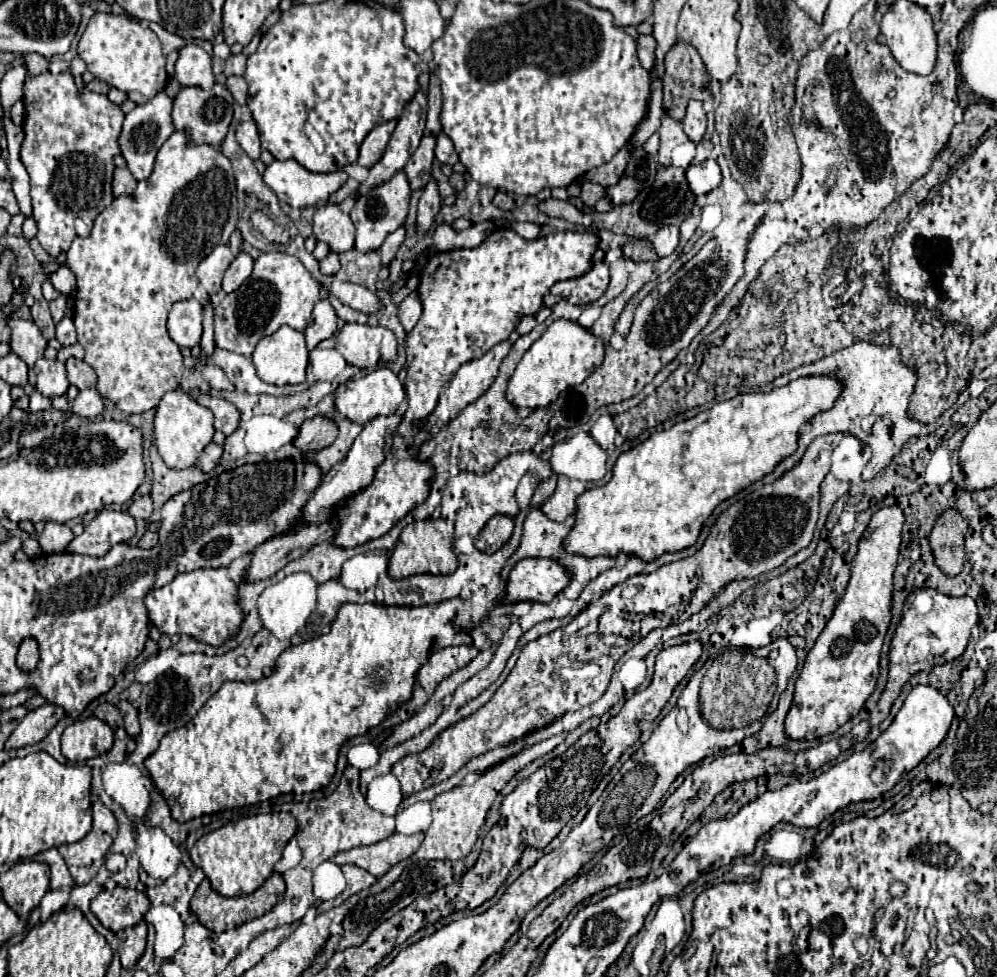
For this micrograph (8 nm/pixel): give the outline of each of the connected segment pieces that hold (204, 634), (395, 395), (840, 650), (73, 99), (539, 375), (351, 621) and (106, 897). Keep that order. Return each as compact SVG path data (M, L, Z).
M199 568L177 574L173 582L151 590L145 596L149 618L163 634L187 634L213 648L227 644L241 632L245 612L239 602L239 586L229 578L227 568Z
M377 368L375 372L363 378L353 378L335 390L335 410L347 420L357 424L365 424L377 416L389 416L399 408L403 400L405 400L405 390L399 378L389 368Z
M887 506L873 514L867 530L859 540L859 552L851 562L851 578L847 590L835 608L831 620L827 622L825 630L817 638L815 646L807 654L805 666L801 670L799 680L795 682L795 696L791 704L791 712L787 714L787 736L793 740L813 740L835 732L843 726L849 718L859 714L865 700L873 694L877 678L879 678L879 658L887 628L891 624L891 606L893 606L893 572L897 568L899 548L901 548L901 534L903 534L905 514L899 506Z
M45 70L39 76L27 76L23 84L25 120L23 120L23 142L21 142L21 162L31 176L31 200L33 200L33 218L37 222L37 240L43 250L57 258L67 252L73 238L89 236L95 224L95 218L113 202L111 180L115 172L113 158L121 156L119 132L123 126L123 110L113 104L107 96L91 92L87 86L77 88L71 72L53 74Z
M555 320L545 334L525 352L517 364L507 390L507 400L517 408L543 408L549 406L565 388L581 384L589 374L593 374L605 356L605 344L591 330L583 328L571 320Z
M441 602L435 606L419 606L419 608L411 608L411 606L397 608L397 606L381 606L381 604L343 604L339 608L335 622L331 624L331 632L325 636L319 636L315 640L303 642L295 648L287 648L279 656L277 666L271 676L261 678L257 682L225 682L219 688L219 692L215 692L207 700L207 704L197 712L197 716L189 724L165 734L159 748L145 760L145 768L149 770L149 776L155 784L155 788L169 802L173 820L183 824L183 822L193 820L203 814L243 808L243 806L251 806L251 804L275 798L279 794L289 794L289 792L305 794L305 792L313 792L313 790L327 786L335 774L337 754L339 754L339 748L343 746L343 742L353 736L365 734L371 726L377 726L379 720L383 720L383 716L387 716L387 712L391 712L391 708L395 708L395 704L399 704L399 700L407 700L407 696L411 696L411 680L415 680L415 672L419 670L419 664L423 664L423 660L427 660L429 646L437 638L439 628L451 620L453 608L455 608L453 602Z
M117 886L115 890L103 890L91 902L91 912L99 918L99 922L113 930L125 930L143 920L149 910L149 898L145 892L129 890Z

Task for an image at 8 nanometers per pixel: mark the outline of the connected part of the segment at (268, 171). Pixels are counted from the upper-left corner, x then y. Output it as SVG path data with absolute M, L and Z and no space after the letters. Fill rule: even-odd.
M275 160L265 168L263 174L265 184L277 194L277 198L293 208L307 208L317 206L319 202L327 202L329 196L347 182L347 178L349 176L345 172L307 172L295 160Z

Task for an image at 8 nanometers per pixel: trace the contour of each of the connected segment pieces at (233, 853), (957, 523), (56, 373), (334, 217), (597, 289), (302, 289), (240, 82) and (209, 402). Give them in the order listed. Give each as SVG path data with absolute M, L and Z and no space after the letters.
M257 814L257 816L247 816L237 820L235 824L225 824L219 830L199 838L195 842L195 846L191 848L191 860L195 866L203 868L205 876L211 882L211 888L221 894L221 896L243 896L243 894L251 894L255 892L271 874L273 874L273 866L281 860L283 848L287 846L287 842L291 840L291 836L297 830L297 820L291 814Z
M945 510L937 524L933 526L933 532L929 536L935 564L949 576L957 576L963 570L965 564L965 534L967 534L969 522L961 516L959 510Z
M41 358L35 362L33 366L35 374L37 374L37 390L47 396L47 398L57 398L63 396L69 388L69 380L67 380L67 372L65 372L65 364L59 360L47 360Z
M337 204L317 208L313 216L313 232L317 240L327 242L335 252L347 252L355 244L355 226L349 214L341 212Z
M599 258L593 260L591 270L587 270L585 274L557 282L551 288L551 294L565 298L569 304L585 306L589 302L595 302L607 290L607 284L609 284L609 266Z
M267 252L255 260L251 276L231 296L215 306L215 344L217 348L251 356L255 344L287 324L299 332L305 330L313 306L321 300L319 282L303 268L303 264L285 252Z
M229 76L225 84L231 90L231 94L235 96L235 100L243 106L245 98L247 98L247 82L245 82L245 78L243 76Z
M203 394L203 396L191 396L193 400L197 400L201 406L209 408L215 414L215 428L221 430L225 436L233 434L239 428L241 422L241 412L237 410L235 404L227 402L225 398L219 396L211 396L211 394Z

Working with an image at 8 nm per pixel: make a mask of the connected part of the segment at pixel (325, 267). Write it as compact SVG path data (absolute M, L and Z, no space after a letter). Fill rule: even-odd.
M329 252L323 260L321 260L321 270L325 272L325 274L337 274L339 272L339 258L337 258L337 254L335 252Z

